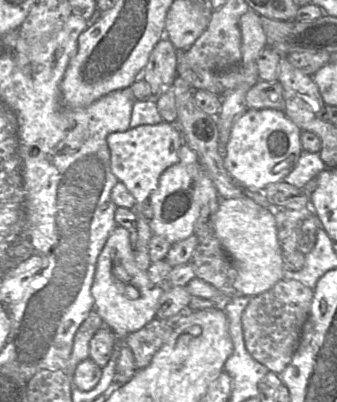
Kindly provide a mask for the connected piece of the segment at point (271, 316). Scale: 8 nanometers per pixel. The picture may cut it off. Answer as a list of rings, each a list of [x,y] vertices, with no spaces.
[[[283,279],[268,291],[252,297],[242,315],[247,351],[270,372],[281,374],[298,348],[313,299],[313,290],[296,280]]]

